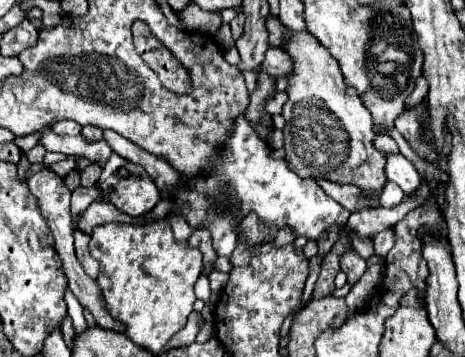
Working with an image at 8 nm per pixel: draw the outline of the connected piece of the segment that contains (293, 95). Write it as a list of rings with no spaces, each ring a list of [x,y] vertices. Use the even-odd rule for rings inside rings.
[[[289,31],[289,39],[283,43],[283,49],[289,53],[293,61],[293,71],[287,75],[287,103],[283,105],[285,117],[285,157],[291,163],[291,169],[299,177],[313,177],[313,179],[327,179],[335,183],[349,183],[361,187],[367,195],[375,195],[387,183],[385,177],[385,155],[377,151],[373,145],[375,131],[373,131],[373,117],[369,109],[363,105],[359,95],[345,85],[343,75],[339,71],[337,59],[317,43],[317,39],[309,31]]]

